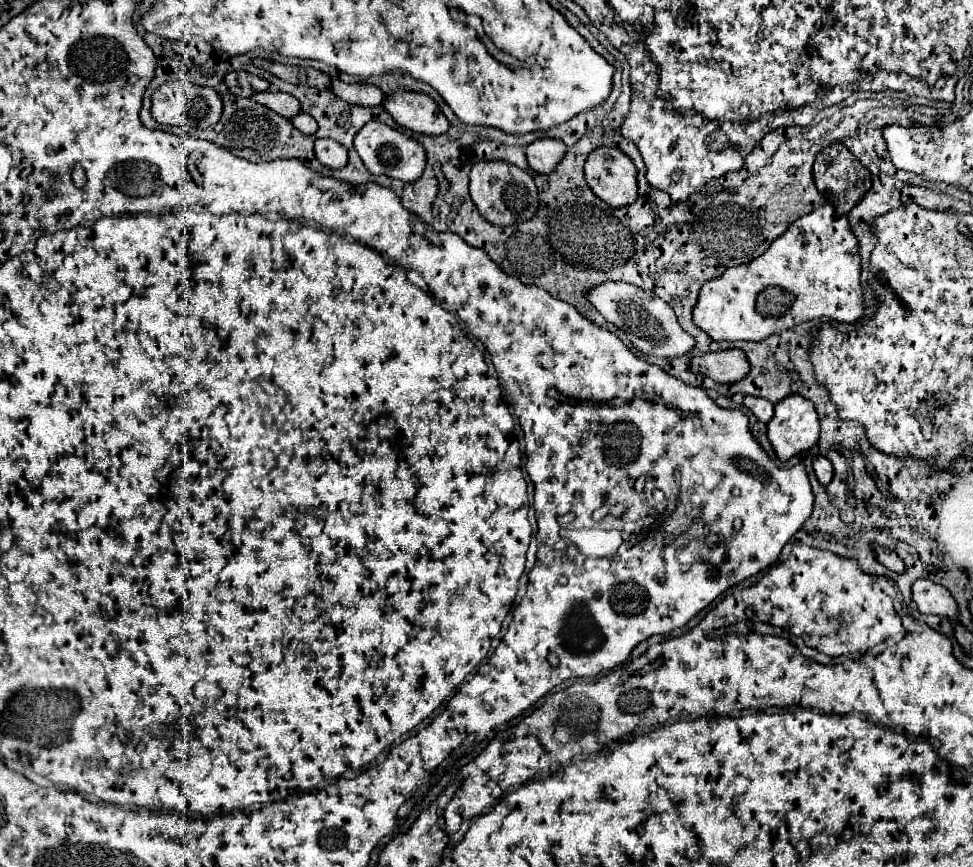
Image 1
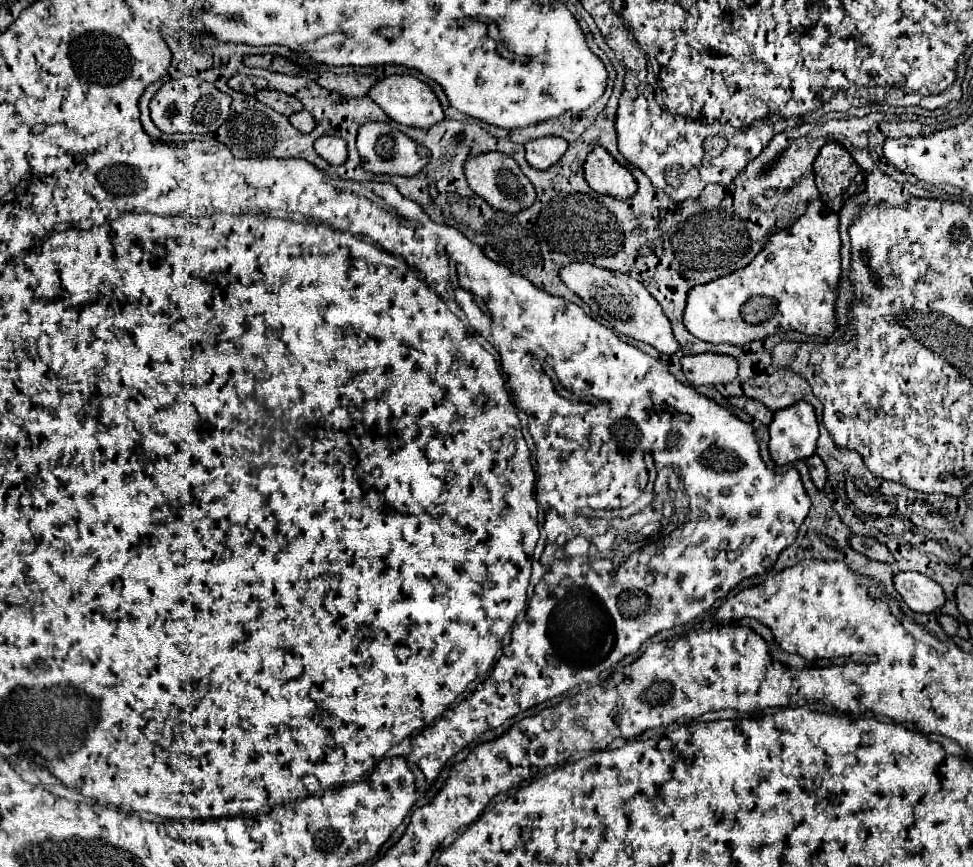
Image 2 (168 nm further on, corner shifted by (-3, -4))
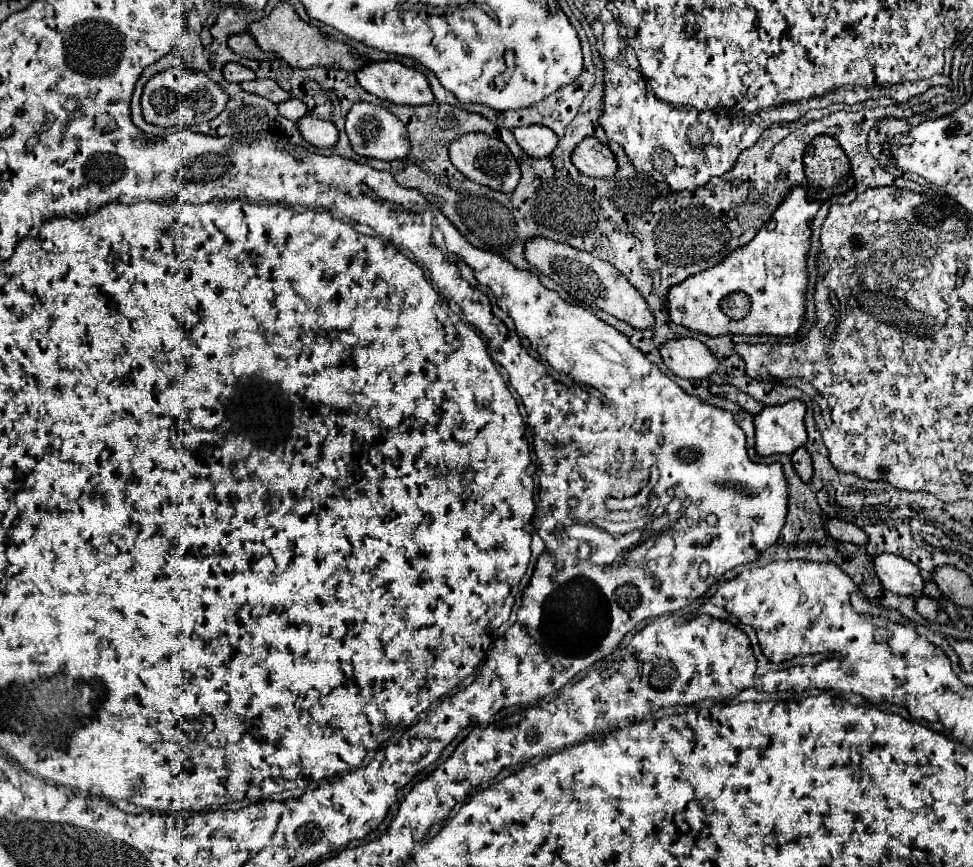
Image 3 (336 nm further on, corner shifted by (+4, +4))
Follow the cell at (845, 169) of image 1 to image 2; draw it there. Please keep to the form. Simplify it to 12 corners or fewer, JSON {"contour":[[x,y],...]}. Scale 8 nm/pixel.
{"contour":[[825,144],[813,170],[820,199],[860,194],[861,168],[841,144]]}

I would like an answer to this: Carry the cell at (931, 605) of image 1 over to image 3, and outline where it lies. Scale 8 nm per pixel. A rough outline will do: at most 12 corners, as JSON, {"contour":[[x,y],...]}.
{"contour":[[894,554],[874,560],[882,586],[920,598],[924,578],[910,560]]}

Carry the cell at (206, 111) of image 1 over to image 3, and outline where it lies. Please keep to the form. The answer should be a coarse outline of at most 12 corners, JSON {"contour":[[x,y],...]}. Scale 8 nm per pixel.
{"contour":[[176,66],[152,76],[144,120],[188,128],[214,120],[228,94]]}

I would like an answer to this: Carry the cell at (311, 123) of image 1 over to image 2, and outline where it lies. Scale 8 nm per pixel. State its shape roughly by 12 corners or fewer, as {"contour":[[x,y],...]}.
{"contour":[[307,110],[289,116],[297,130],[305,134],[315,128],[313,116]]}

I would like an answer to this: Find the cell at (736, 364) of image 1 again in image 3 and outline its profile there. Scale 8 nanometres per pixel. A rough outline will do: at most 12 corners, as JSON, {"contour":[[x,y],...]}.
{"contour":[[696,338],[660,348],[668,370],[680,378],[706,380],[718,358]]}

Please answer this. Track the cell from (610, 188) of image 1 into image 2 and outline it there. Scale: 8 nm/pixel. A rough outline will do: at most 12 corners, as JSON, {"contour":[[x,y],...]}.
{"contour":[[601,146],[585,160],[585,180],[595,192],[631,198],[631,172]]}

